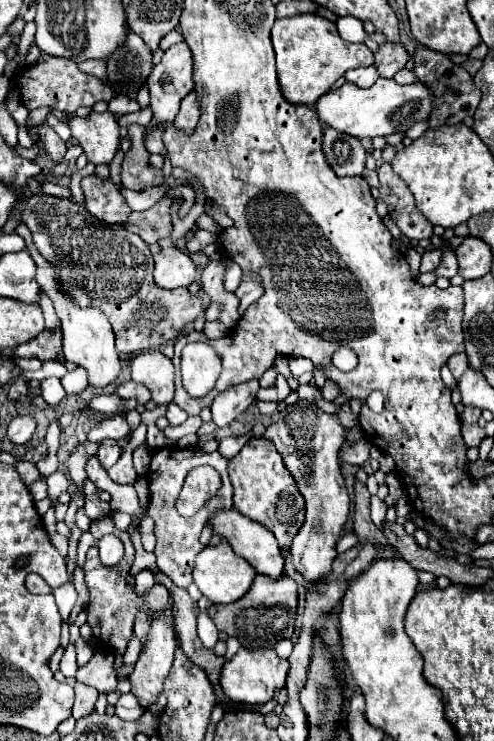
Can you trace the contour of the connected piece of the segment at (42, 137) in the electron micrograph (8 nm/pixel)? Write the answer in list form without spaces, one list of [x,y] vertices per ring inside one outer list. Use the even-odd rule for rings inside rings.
[[[41,123],[37,129],[39,129],[39,141],[45,145],[47,155],[49,155],[55,163],[61,163],[63,157],[65,157],[65,151],[67,151],[65,143],[59,139],[59,135],[57,135],[49,125]]]

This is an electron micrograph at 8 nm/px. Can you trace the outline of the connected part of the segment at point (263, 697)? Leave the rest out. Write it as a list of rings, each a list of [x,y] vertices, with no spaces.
[[[241,647],[221,669],[219,673],[219,683],[221,689],[225,693],[225,697],[229,697],[231,701],[237,703],[267,703],[269,699],[273,699],[275,689],[281,689],[285,685],[287,679],[287,671],[289,671],[289,663],[287,659],[281,659],[275,649],[267,649],[267,651],[247,651],[245,647]]]

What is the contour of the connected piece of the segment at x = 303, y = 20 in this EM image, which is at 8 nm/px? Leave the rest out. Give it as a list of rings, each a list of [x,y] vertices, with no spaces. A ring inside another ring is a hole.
[[[311,13],[277,19],[271,29],[271,41],[277,53],[277,75],[279,75],[281,91],[283,97],[291,103],[313,105],[349,69],[367,67],[373,65],[375,61],[373,51],[367,45],[345,43],[337,33],[335,23]]]

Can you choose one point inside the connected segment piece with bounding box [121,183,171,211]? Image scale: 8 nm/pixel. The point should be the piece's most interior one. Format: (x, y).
(138, 200)

